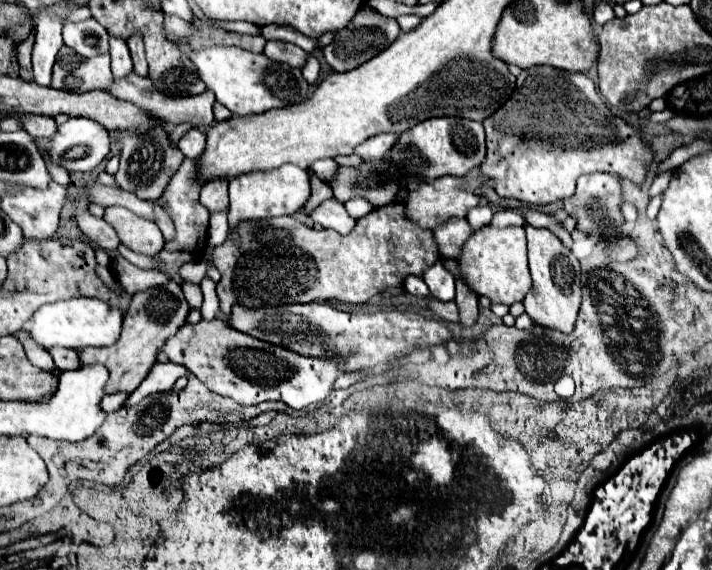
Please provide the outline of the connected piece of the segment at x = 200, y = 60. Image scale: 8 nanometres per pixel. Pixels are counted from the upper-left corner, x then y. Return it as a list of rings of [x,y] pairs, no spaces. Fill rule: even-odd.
[[[213,45],[197,51],[189,51],[187,57],[197,65],[199,77],[211,89],[221,105],[225,105],[233,115],[245,117],[255,113],[265,113],[275,107],[287,107],[293,103],[301,103],[307,97],[309,83],[301,75],[301,69],[295,69],[285,63],[273,61],[265,57],[265,53],[253,53],[239,47]]]

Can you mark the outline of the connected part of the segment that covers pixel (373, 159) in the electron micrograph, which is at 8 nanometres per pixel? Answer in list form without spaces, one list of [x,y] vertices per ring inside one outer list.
[[[381,133],[381,135],[375,135],[367,141],[363,141],[361,145],[357,145],[355,149],[355,155],[359,155],[363,161],[369,161],[369,163],[379,163],[383,161],[385,153],[393,147],[397,135],[395,133]]]

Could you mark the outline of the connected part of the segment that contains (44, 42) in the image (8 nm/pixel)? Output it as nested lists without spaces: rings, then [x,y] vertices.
[[[45,11],[39,15],[37,21],[37,33],[35,33],[35,45],[33,45],[33,75],[35,83],[49,85],[51,83],[51,67],[55,63],[57,51],[63,47],[61,39],[61,19]]]

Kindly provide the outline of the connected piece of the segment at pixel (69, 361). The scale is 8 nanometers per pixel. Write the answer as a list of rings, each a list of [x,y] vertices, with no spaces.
[[[51,347],[47,349],[55,361],[55,365],[65,371],[65,369],[79,369],[81,367],[81,359],[77,355],[77,351],[73,349],[65,349],[65,347]]]

